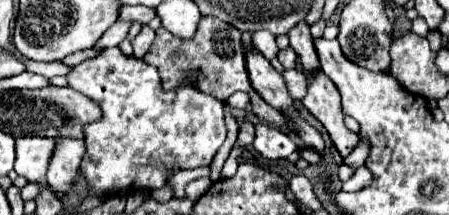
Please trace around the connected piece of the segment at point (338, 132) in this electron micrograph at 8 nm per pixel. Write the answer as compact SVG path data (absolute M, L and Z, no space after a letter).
M324 71L308 73L308 93L302 99L302 105L326 127L330 133L338 153L346 157L358 143L358 135L348 131L344 125L344 115L340 109L340 93L336 85L332 85L330 77L324 77Z

